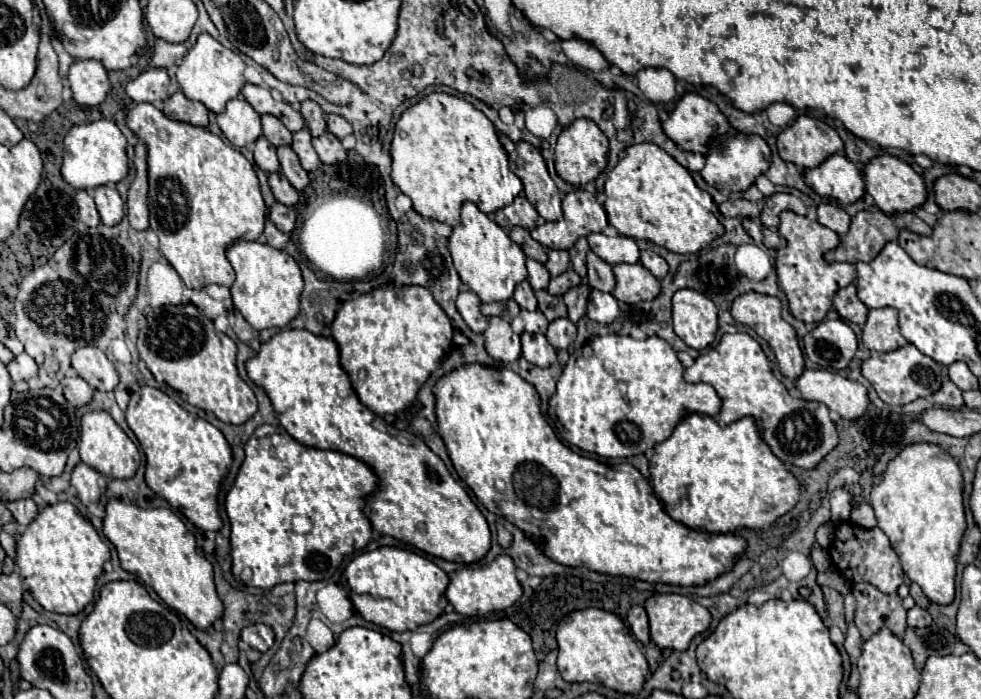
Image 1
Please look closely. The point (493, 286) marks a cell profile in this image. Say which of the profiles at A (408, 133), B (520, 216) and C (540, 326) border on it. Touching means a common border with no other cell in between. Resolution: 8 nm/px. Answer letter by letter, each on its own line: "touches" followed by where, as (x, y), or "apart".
A: touches (475, 205)
B: touches (499, 225)
C: apart

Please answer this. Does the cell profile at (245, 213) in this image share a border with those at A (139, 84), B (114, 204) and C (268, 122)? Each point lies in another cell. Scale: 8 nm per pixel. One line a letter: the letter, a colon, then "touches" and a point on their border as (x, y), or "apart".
A: touches (145, 101)
B: apart
C: apart

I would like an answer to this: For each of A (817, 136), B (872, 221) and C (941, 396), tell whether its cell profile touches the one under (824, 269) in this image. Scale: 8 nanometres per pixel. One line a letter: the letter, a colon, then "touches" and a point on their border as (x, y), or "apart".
A: apart
B: touches (836, 261)
C: apart

